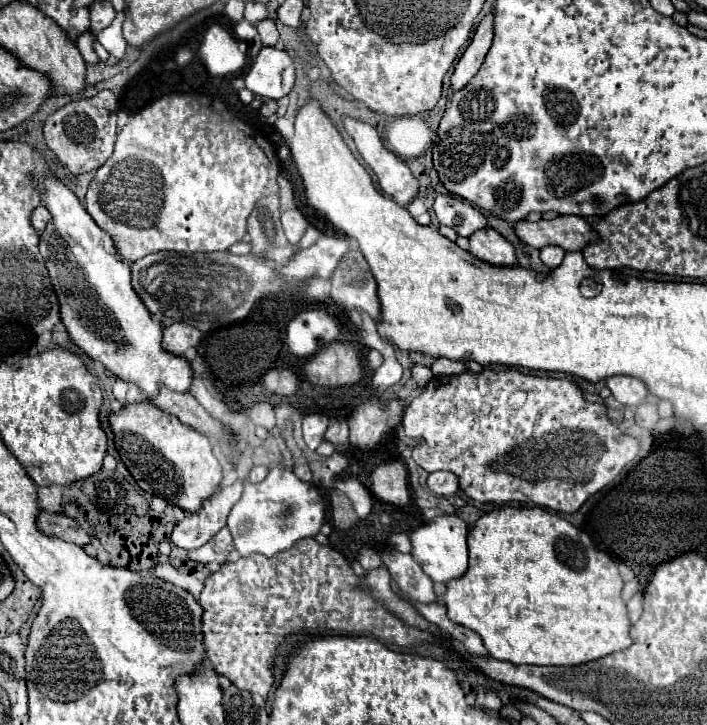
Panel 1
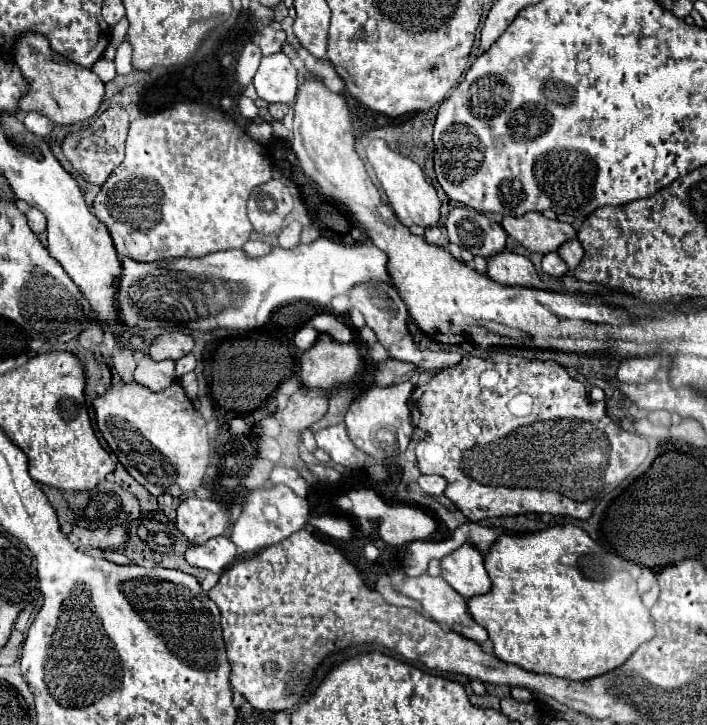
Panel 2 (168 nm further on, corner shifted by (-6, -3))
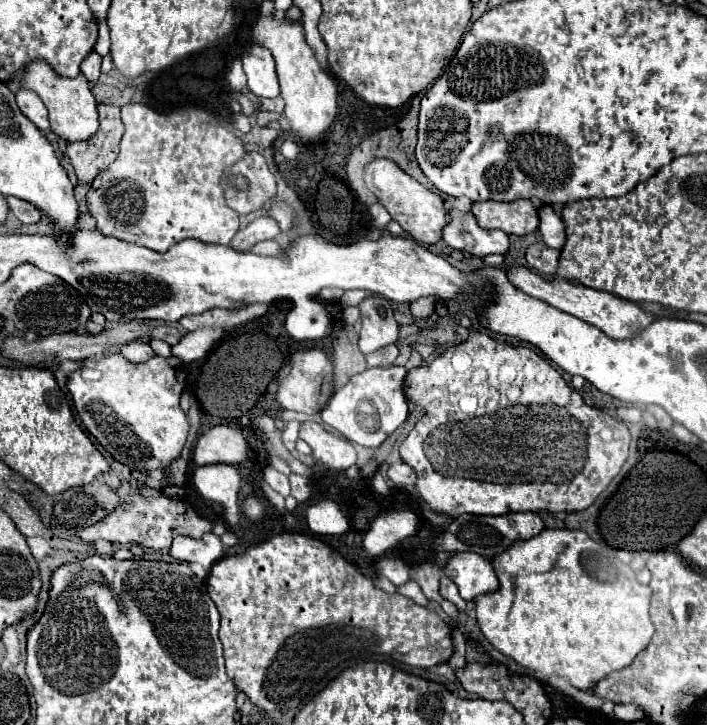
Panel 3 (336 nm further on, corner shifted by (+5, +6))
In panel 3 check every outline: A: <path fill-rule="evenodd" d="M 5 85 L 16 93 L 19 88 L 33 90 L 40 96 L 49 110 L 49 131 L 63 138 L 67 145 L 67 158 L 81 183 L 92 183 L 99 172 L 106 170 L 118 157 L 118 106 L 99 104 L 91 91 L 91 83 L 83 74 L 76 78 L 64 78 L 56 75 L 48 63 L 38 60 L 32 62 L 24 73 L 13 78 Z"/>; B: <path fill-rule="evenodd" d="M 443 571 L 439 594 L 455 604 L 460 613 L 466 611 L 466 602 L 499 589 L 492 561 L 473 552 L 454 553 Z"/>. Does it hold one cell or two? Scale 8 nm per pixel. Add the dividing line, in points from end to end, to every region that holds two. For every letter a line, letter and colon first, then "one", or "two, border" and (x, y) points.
A: two, border (99, 105), (97, 107), (98, 126), (96, 131), (88, 139), (68, 143)
B: two, border (444, 573), (453, 581), (459, 595), (465, 602)

